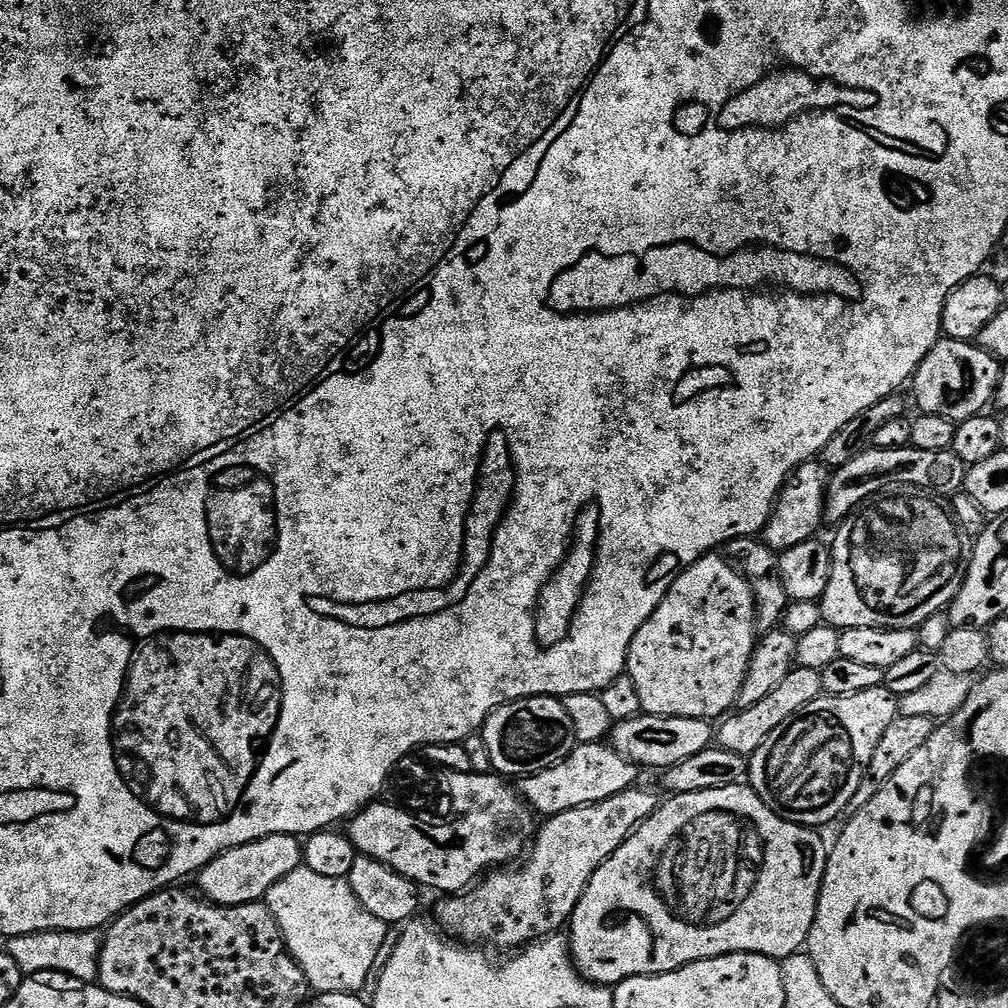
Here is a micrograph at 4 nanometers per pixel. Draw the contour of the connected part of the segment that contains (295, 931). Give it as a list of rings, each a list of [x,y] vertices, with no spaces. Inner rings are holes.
[[[301,866],[286,874],[282,882],[270,886],[266,903],[282,930],[288,953],[306,974],[313,993],[364,992],[370,966],[374,966],[374,958],[382,947],[389,925],[374,918],[374,914],[354,898],[354,890],[350,890],[347,879],[325,878]]]

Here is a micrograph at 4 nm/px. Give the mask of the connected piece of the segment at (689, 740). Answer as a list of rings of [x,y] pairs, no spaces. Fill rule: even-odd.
[[[639,714],[629,718],[629,720],[619,721],[620,744],[618,743],[618,751],[625,760],[639,766],[641,769],[661,768],[661,770],[667,770],[673,768],[678,762],[686,762],[686,758],[694,758],[694,754],[702,754],[702,750],[713,747],[714,728],[712,727],[713,725],[709,721],[699,720],[698,718]]]

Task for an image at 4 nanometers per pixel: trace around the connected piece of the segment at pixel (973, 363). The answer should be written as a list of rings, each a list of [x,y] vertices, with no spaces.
[[[941,338],[917,366],[910,389],[923,415],[941,416],[953,422],[969,420],[993,403],[1001,367],[1001,361],[975,343]]]

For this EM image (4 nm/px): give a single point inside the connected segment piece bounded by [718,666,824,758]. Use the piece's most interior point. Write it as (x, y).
(746, 730)

